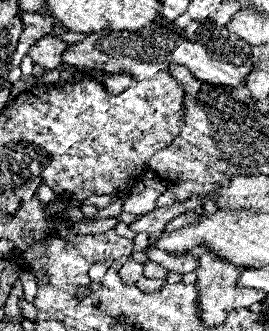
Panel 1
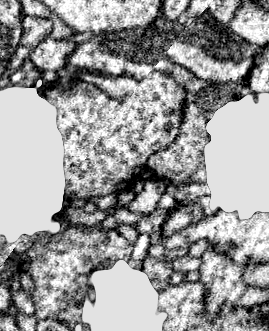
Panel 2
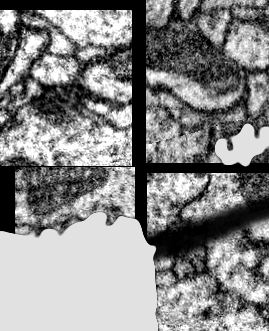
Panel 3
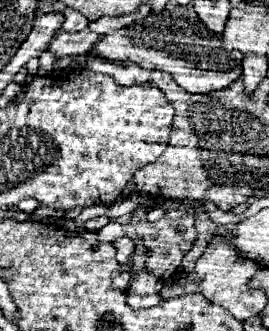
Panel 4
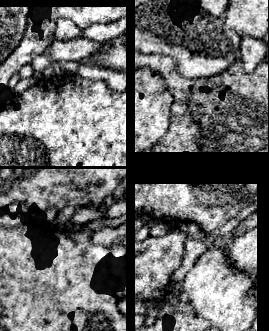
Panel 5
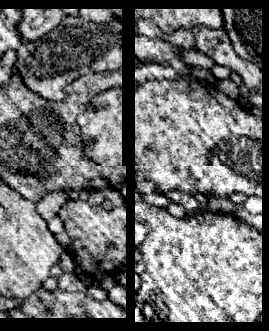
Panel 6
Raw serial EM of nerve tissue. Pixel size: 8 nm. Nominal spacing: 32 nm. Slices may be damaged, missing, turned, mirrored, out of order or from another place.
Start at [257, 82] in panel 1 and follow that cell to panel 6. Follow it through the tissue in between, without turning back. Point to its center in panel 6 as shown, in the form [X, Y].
[0, 71]

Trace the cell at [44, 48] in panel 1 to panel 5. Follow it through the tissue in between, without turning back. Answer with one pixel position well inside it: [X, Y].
[80, 48]

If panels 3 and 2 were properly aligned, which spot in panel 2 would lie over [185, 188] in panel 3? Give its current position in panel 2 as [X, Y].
[151, 140]

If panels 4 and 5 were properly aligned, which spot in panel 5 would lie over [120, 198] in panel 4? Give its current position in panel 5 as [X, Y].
[111, 201]

